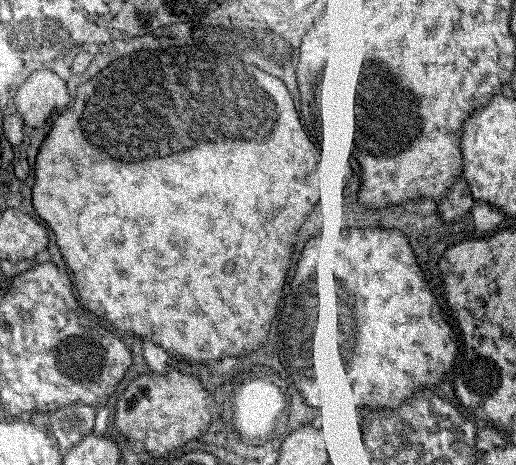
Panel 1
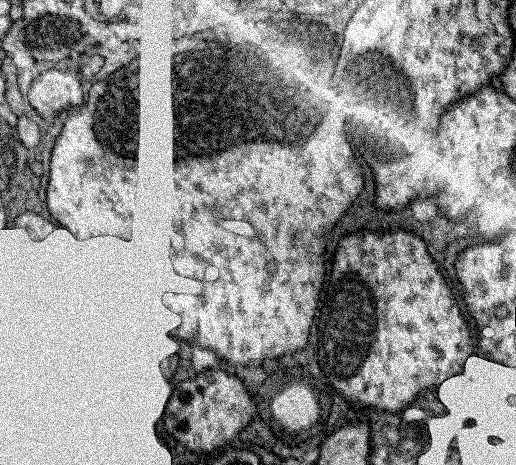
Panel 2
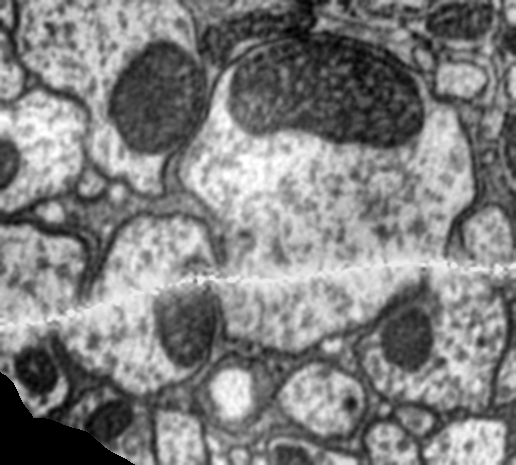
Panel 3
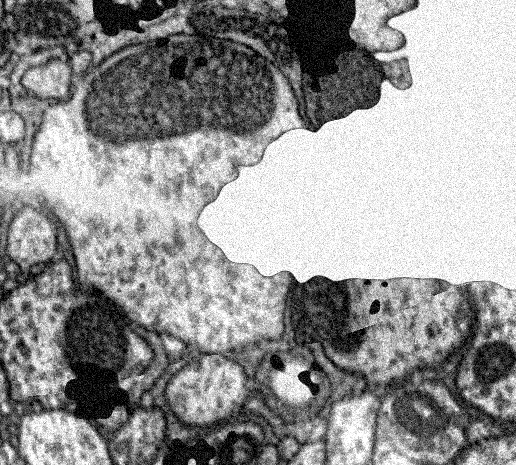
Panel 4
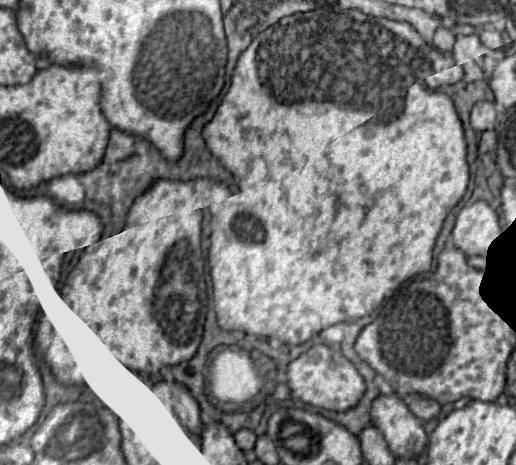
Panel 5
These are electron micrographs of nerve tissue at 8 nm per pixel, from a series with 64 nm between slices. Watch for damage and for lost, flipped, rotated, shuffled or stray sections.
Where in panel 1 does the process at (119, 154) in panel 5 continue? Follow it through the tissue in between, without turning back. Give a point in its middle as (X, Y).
(457, 204)

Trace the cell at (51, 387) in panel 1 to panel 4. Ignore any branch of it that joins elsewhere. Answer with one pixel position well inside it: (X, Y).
(64, 351)

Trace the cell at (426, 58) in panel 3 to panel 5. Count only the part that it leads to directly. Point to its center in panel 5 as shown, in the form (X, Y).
(444, 39)

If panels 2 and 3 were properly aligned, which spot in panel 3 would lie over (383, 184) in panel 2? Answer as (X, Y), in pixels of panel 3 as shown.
(159, 176)

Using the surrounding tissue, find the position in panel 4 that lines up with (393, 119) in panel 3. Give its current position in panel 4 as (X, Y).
(110, 123)

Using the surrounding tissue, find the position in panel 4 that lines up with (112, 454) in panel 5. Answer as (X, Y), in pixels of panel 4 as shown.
(388, 430)

